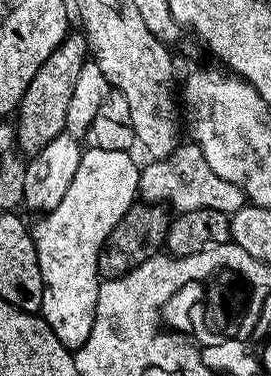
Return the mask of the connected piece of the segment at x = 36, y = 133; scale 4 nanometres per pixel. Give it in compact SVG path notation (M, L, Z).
M81 31L74 32L64 38L60 47L56 47L56 51L52 51L52 55L48 55L48 59L44 59L40 71L36 71L36 75L32 75L32 83L28 83L22 96L22 102L18 104L16 145L23 154L38 153L44 147L48 147L48 143L52 143L52 139L56 139L61 133L66 132L68 103L72 100L72 87L76 87L76 79L80 79L80 71L88 61L86 34Z

